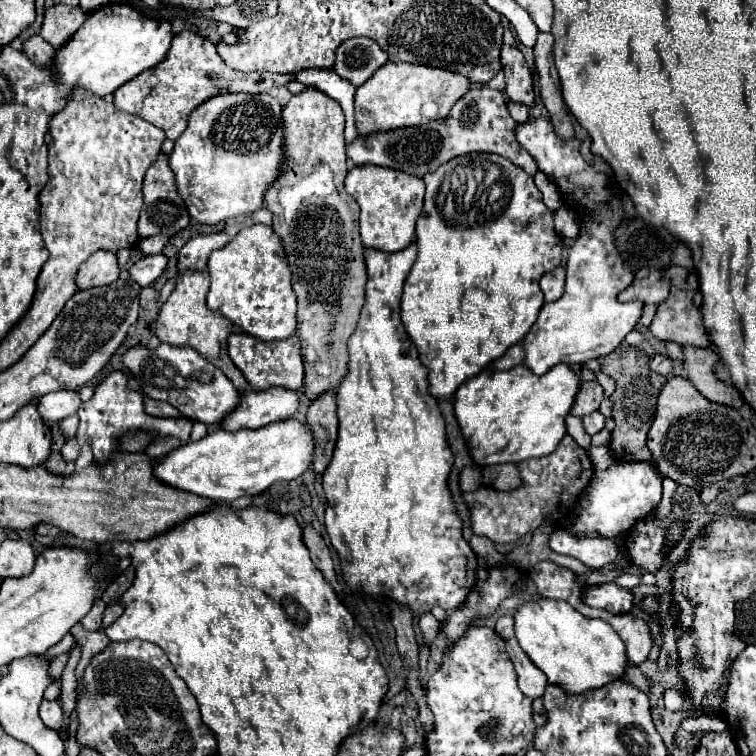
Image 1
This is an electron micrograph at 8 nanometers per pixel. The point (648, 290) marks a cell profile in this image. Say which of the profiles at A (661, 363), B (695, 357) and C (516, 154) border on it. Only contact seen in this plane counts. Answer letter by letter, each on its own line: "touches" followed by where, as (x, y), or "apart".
A: apart
B: apart
C: apart

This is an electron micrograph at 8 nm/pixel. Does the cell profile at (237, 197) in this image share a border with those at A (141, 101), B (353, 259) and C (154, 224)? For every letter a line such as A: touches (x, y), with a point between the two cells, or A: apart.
A: touches (211, 98)
B: touches (284, 156)
C: touches (177, 189)

